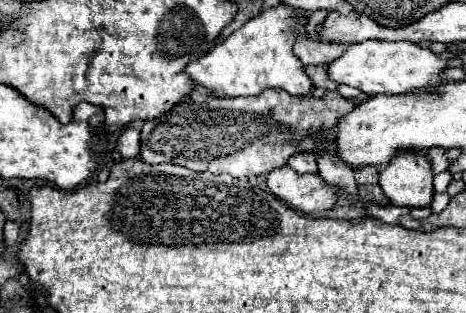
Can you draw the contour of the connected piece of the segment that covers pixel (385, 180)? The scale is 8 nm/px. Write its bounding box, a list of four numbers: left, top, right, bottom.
[379,153,433,207]

